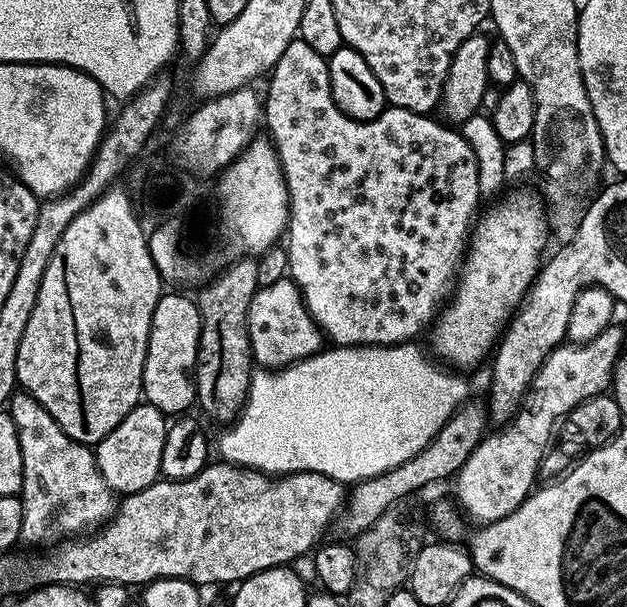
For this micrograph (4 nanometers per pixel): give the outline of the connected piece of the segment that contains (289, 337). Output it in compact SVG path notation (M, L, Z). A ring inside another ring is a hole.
M290 279L272 281L275 281L272 285L264 284L256 289L249 303L247 316L247 330L254 364L267 371L281 369L305 357L312 357L325 345L325 338L319 324L309 315L307 304L303 302L303 295L298 285Z

